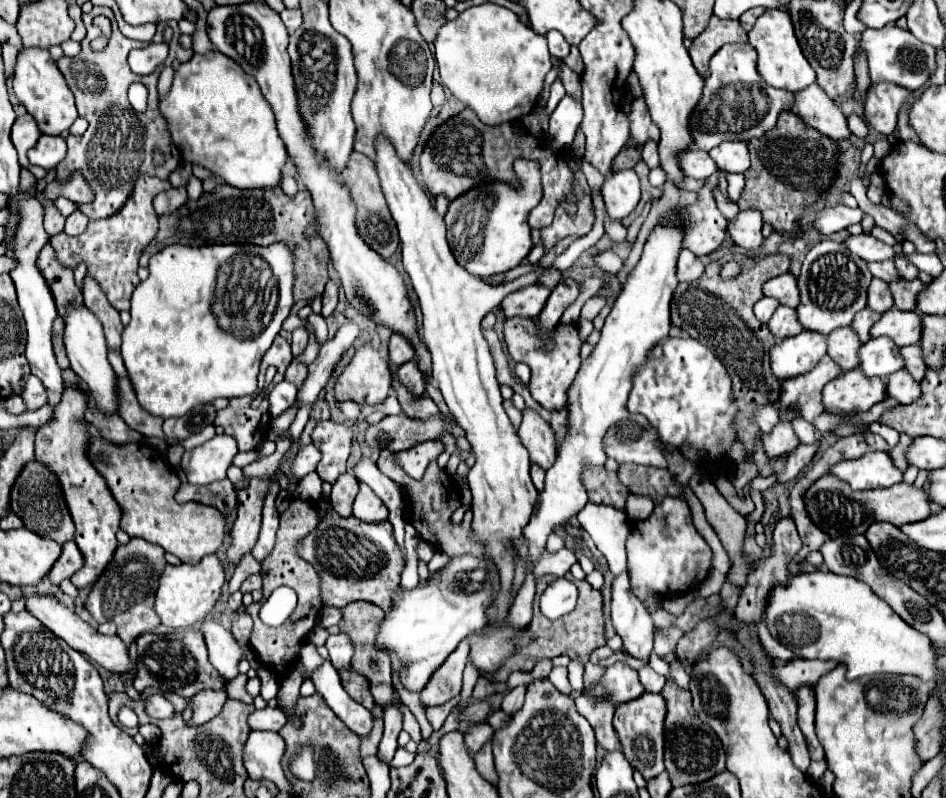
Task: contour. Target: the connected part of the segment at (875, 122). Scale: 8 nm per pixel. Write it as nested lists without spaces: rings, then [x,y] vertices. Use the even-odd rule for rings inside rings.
[[[873,83],[865,93],[865,121],[883,135],[891,135],[897,127],[899,107],[909,97],[909,91],[895,83]]]

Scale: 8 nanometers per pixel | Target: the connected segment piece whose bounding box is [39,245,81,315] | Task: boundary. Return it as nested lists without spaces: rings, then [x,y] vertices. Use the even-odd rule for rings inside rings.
[[[45,245],[41,251],[39,269],[47,277],[51,293],[55,293],[59,315],[63,315],[63,305],[67,305],[67,301],[81,301],[81,289],[75,285],[73,269],[69,269],[55,257],[55,249],[51,245]]]

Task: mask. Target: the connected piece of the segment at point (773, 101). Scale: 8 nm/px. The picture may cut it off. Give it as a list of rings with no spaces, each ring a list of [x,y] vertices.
[[[731,43],[731,45],[723,45],[709,61],[711,65],[711,73],[709,77],[705,77],[705,87],[703,87],[703,97],[699,99],[693,115],[691,115],[691,137],[693,137],[693,145],[701,151],[709,151],[715,145],[723,143],[723,141],[749,141],[751,137],[759,137],[761,133],[765,133],[767,129],[771,129],[777,123],[777,115],[781,113],[781,109],[791,109],[793,103],[793,93],[791,91],[781,91],[775,89],[771,85],[767,85],[757,69],[755,69],[755,49],[751,49],[749,43]]]

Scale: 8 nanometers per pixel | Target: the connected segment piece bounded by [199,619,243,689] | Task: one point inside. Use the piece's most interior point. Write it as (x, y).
(224, 655)

